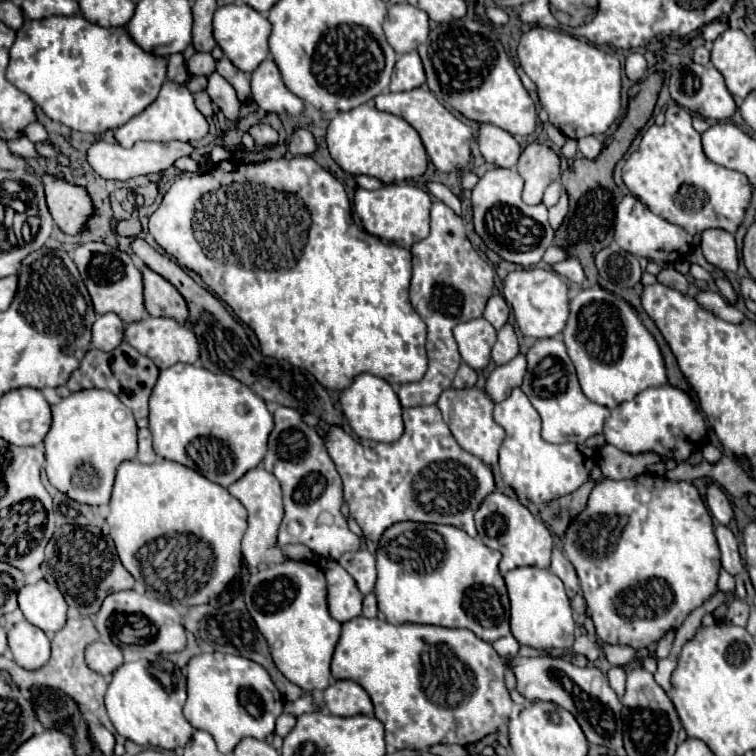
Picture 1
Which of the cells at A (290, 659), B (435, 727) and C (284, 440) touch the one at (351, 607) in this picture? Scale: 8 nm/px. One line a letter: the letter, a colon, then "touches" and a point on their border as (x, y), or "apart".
A: touches (326, 599)
B: touches (351, 618)
C: touches (331, 559)

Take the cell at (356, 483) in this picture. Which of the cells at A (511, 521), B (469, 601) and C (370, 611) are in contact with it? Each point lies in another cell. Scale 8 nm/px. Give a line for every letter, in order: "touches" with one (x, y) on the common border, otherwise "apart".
A: touches (477, 510)
B: touches (427, 522)
C: apart

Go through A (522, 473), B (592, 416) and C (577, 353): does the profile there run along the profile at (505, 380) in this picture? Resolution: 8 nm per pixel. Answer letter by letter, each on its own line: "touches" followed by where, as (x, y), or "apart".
A: touches (508, 395)
B: touches (525, 370)
C: apart

